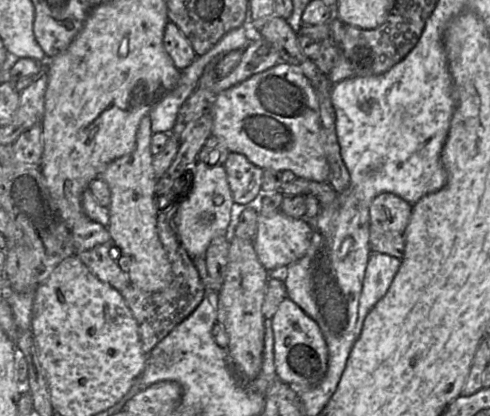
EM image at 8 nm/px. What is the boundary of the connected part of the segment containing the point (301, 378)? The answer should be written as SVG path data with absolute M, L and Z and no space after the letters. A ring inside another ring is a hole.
M286 297L272 317L272 329L274 365L278 378L297 394L317 386L324 378L328 364L327 345L317 323Z

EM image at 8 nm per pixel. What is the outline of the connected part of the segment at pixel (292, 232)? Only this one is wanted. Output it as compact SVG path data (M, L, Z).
M281 211L273 216L258 215L256 235L253 239L254 250L266 270L289 266L304 256L310 246L312 228L306 219L292 218Z

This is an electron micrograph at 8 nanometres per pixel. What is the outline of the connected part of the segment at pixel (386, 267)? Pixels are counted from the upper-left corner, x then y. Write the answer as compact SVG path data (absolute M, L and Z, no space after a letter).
M383 253L370 254L359 298L358 317L354 329L355 339L362 332L367 314L387 293L400 265L401 260L397 257Z

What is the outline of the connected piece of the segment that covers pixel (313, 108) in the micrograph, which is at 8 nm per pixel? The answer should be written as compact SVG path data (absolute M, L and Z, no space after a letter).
M279 62L220 92L215 96L210 112L213 119L211 133L218 137L230 152L243 154L264 171L290 170L297 178L328 182L330 166L322 145L318 98L308 78L295 66Z

